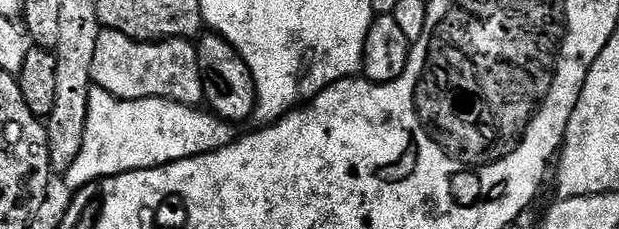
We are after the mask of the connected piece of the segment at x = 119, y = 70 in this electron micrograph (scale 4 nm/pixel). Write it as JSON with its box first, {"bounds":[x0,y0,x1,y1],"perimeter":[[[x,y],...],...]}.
{"bounds":[91,30,204,108],"perimeter":[[[100,30],[97,47],[93,49],[91,81],[115,99],[158,99],[170,96],[175,87],[175,102],[193,108],[204,102],[203,78],[199,72],[195,43],[186,39],[138,43],[136,39],[125,37],[125,33]]]}

